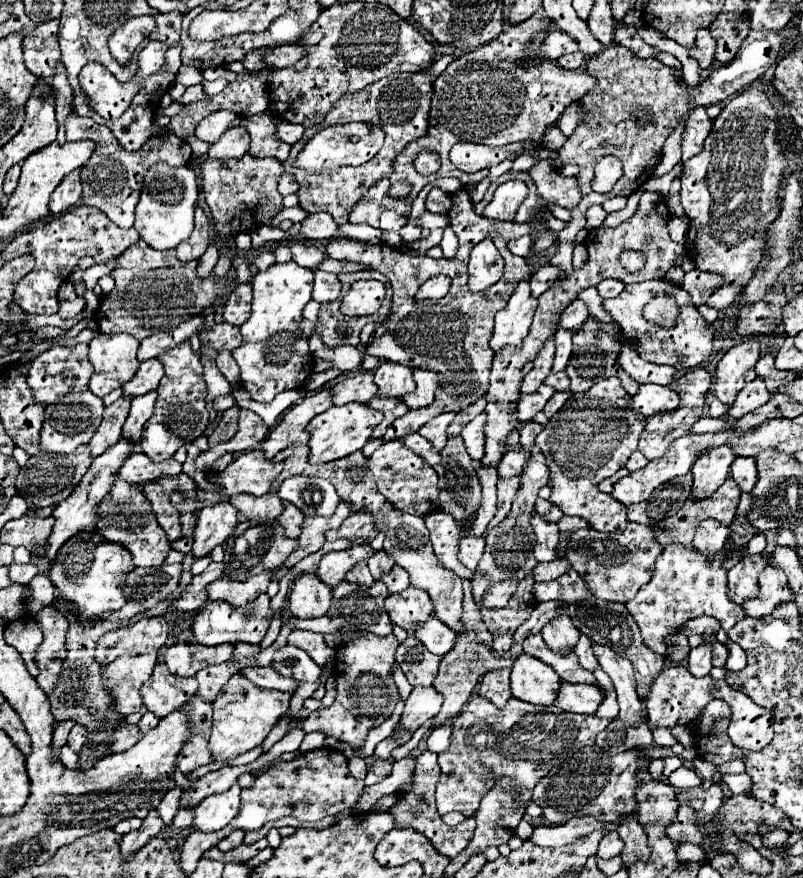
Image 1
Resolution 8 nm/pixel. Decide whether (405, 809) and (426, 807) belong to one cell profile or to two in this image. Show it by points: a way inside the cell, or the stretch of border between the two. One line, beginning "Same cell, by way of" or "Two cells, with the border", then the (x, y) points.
Same cell, by way of (415, 808)

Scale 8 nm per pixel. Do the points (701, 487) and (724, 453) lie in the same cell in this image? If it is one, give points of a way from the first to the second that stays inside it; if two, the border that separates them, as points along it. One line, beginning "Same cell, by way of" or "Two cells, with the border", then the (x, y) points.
Same cell, by way of (703, 483), (713, 455)

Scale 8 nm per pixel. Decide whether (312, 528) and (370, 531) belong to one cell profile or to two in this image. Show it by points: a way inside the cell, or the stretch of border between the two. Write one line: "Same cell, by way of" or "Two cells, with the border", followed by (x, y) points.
Two cells, with the border (327, 541), (325, 533), (328, 530), (339, 528), (342, 522), (345, 522), (346, 518), (351, 516), (352, 512)

